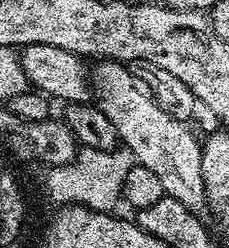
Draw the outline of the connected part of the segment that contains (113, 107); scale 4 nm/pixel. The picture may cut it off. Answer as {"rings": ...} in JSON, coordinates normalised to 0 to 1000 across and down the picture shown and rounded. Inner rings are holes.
{"rings":[[[441,238],[424,258],[437,262],[424,274],[406,270],[393,290],[410,403],[445,444],[445,460],[463,460],[463,476],[480,476],[480,492],[498,492],[498,524],[520,577],[576,617],[590,657],[638,669],[638,685],[659,685],[707,730],[707,766],[721,790],[795,815],[795,831],[812,831],[812,847],[860,863],[886,859],[904,843],[908,819],[882,726],[878,569],[865,556],[856,569],[852,540],[821,520],[825,504],[808,488],[725,460],[725,444],[707,444],[707,427],[690,427],[664,355],[638,347],[624,315],[581,278],[576,290],[559,278],[572,270],[546,266],[515,242]]]}

